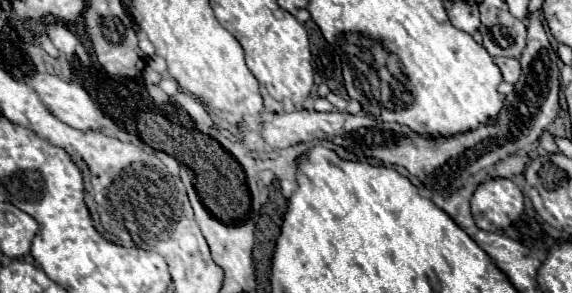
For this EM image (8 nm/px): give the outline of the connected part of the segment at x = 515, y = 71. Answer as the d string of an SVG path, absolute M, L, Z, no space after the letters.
M494 57L494 63L500 67L502 77L506 83L516 83L520 77L520 63L516 59L508 59L508 57Z

